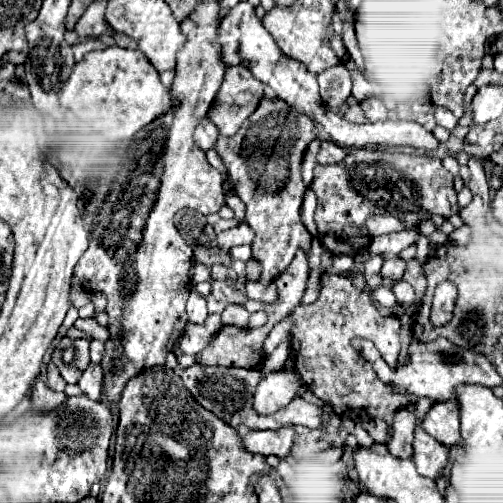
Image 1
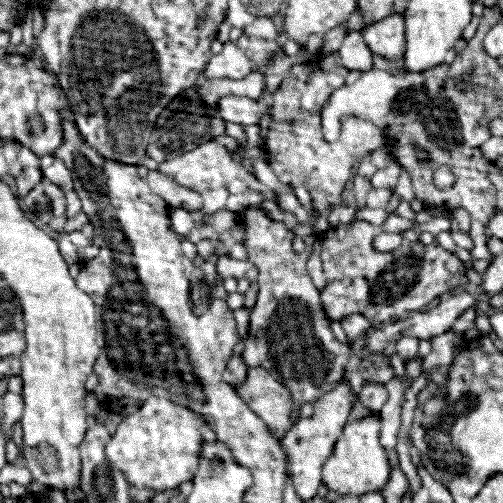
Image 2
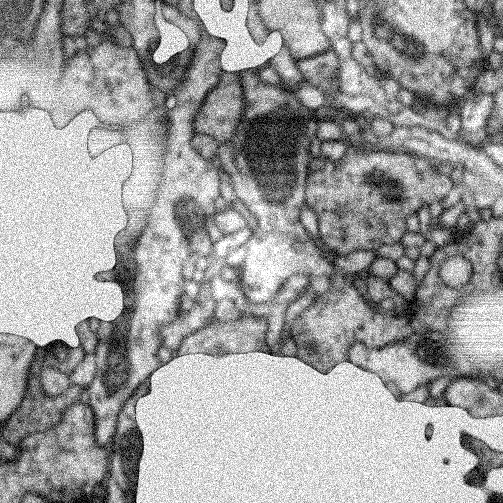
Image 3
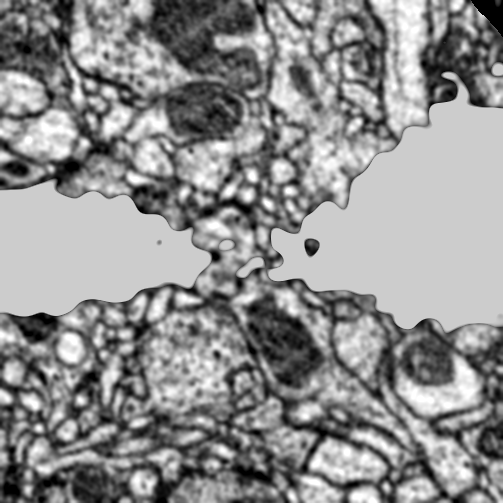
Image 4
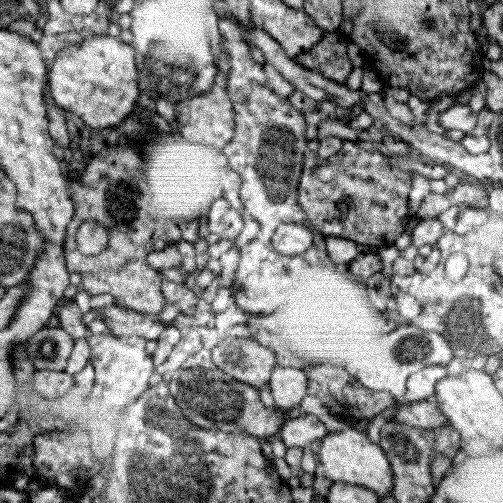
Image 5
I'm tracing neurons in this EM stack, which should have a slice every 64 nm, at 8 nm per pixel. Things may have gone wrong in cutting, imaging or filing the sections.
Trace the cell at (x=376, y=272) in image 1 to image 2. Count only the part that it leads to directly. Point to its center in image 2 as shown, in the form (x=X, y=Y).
(x=362, y=185)

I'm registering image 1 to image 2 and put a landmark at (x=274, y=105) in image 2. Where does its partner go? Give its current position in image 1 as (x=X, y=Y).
(x=313, y=387)

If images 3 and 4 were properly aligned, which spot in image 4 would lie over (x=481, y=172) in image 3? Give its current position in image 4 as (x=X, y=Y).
(x=103, y=444)

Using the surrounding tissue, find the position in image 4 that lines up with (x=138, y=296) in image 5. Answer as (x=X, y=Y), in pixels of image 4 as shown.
(x=322, y=152)

